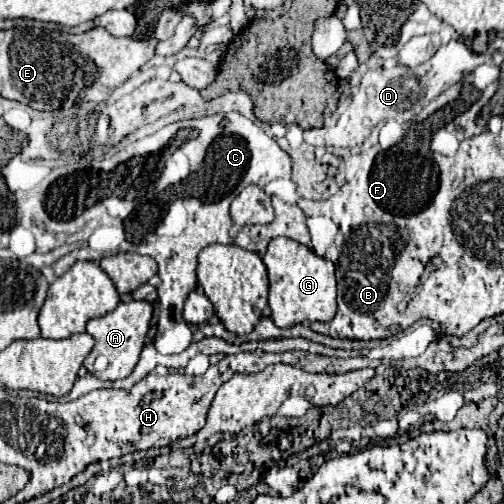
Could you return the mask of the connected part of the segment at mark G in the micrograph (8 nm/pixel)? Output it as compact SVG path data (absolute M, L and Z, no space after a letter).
M273 238L263 256L269 274L269 308L271 320L279 328L289 328L301 322L327 322L337 312L337 282L333 262L319 258L309 248L289 238Z

